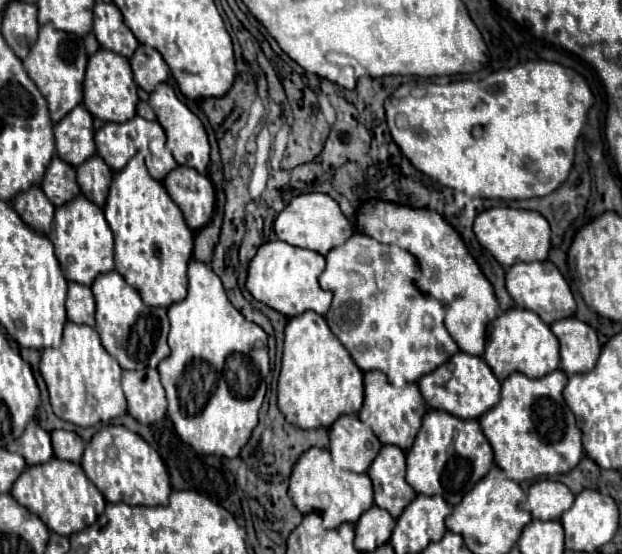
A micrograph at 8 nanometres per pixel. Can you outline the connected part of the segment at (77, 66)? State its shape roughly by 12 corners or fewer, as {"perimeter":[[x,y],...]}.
{"perimeter":[[51,24],[23,66],[53,122],[81,104],[87,52]]}

